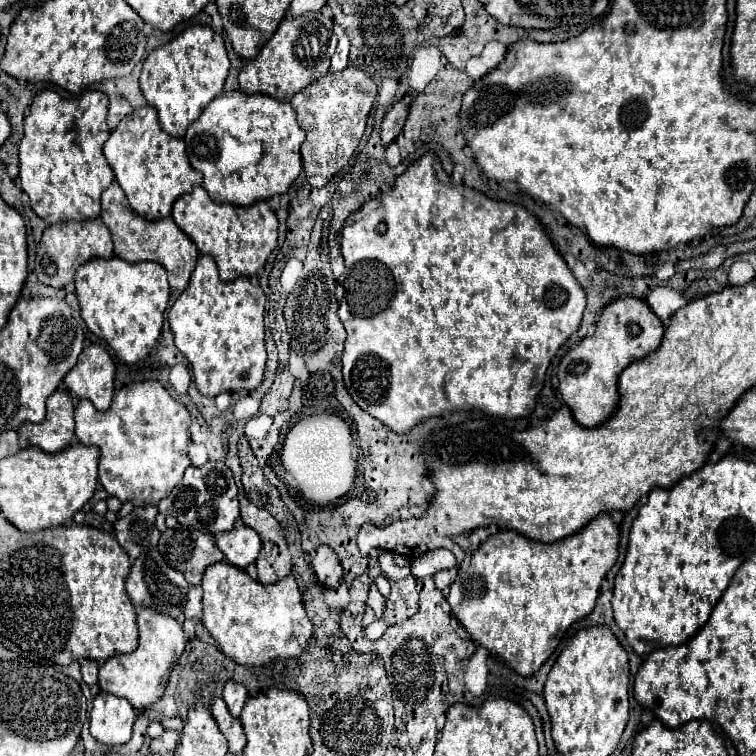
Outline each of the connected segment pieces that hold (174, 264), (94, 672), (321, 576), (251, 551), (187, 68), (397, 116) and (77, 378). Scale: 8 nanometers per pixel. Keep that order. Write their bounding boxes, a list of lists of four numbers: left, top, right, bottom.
[[100,181,198,291],[80,659,98,685],[310,545,342,589],[216,525,260,569],[140,25,230,137],[382,101,408,147],[64,343,116,411]]

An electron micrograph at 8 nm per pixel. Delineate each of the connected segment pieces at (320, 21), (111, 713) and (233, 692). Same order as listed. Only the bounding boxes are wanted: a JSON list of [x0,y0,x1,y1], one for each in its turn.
[[238,13,336,101],[90,691,136,745],[222,681,248,717]]

